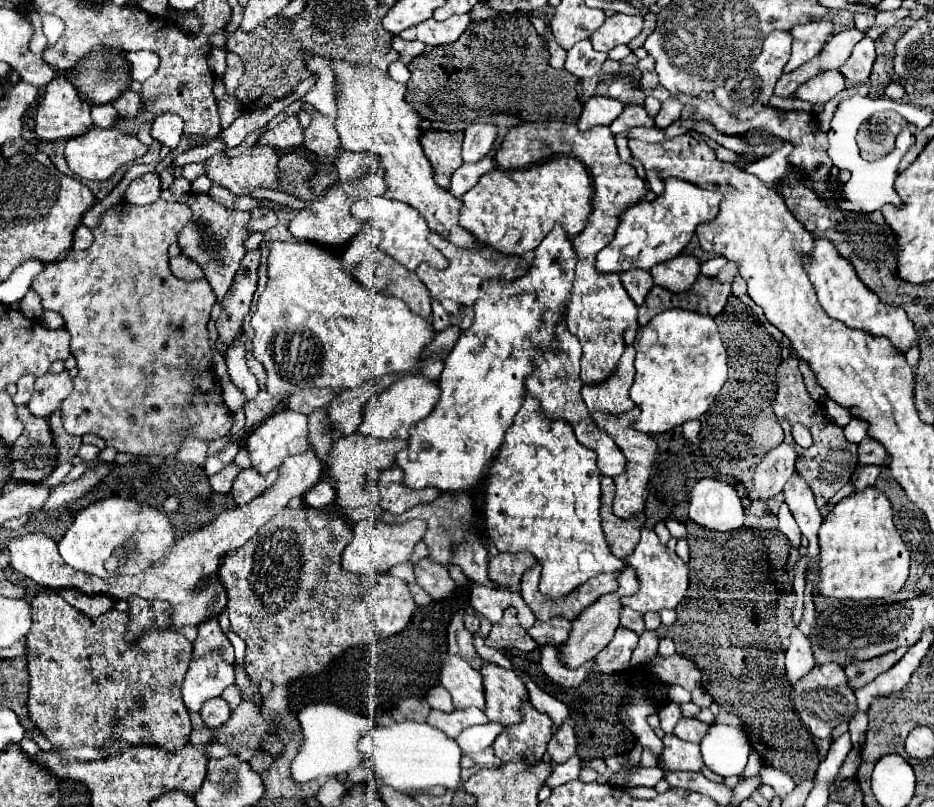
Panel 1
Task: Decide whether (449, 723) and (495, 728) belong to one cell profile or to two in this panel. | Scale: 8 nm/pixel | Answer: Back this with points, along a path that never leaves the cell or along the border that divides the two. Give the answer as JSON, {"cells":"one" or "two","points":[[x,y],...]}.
{"cells":"two","points":[[455,739],[463,730],[471,728],[471,726],[482,726],[490,721]]}

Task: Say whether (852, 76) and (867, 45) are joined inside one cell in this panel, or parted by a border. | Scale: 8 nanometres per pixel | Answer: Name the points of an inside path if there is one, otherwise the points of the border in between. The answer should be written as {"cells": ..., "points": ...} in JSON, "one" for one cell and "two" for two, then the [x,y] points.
{"cells":"one","points":[[858,54]]}

